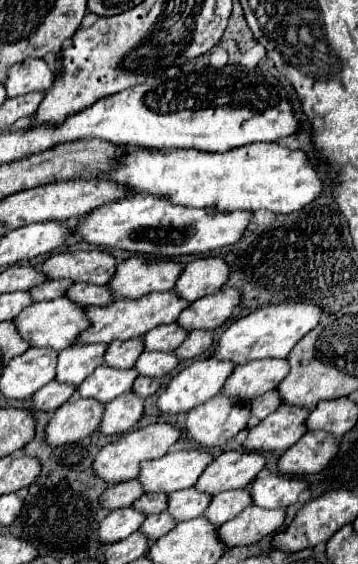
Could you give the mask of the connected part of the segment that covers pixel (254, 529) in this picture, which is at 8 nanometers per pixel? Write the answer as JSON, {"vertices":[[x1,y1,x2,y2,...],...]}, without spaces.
{"vertices":[[248,506,236,518,224,522,218,528,218,538,226,548,246,546,258,542,262,536,280,530,284,522,284,508,264,510]]}

